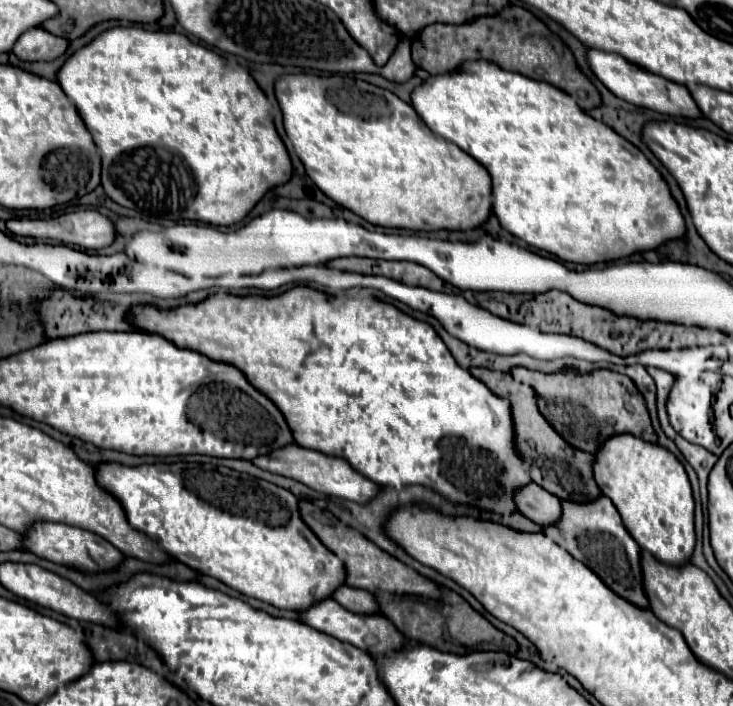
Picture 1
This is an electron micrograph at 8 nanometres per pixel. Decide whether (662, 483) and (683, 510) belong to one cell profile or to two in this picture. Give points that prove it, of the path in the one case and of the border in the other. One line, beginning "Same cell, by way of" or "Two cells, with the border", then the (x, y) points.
Same cell, by way of (669, 495)

